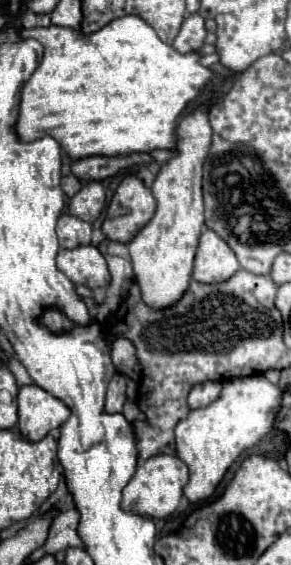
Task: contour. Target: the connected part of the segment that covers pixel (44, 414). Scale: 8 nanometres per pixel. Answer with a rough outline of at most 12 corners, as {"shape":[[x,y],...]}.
{"shape":[[38,385],[18,393],[18,429],[40,441],[70,417]]}

